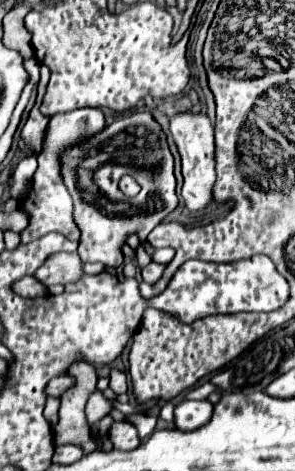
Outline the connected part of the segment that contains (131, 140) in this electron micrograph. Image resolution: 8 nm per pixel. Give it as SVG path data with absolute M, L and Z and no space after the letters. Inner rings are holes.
M139 111L133 115L127 115L123 119L117 119L115 123L107 125L105 131L97 133L89 141L81 143L79 147L73 147L65 153L63 169L61 169L63 181L75 201L75 223L81 229L79 239L79 257L83 261L101 261L107 267L119 267L123 265L123 245L127 243L127 237L137 233L141 241L147 239L151 229L159 225L171 211L177 209L177 193L175 193L175 175L173 175L173 155L169 151L169 145L165 141L165 133L161 131L159 123L151 117L149 111ZM123 175L131 175L139 185L141 191L137 197L129 199L119 189L119 179Z

